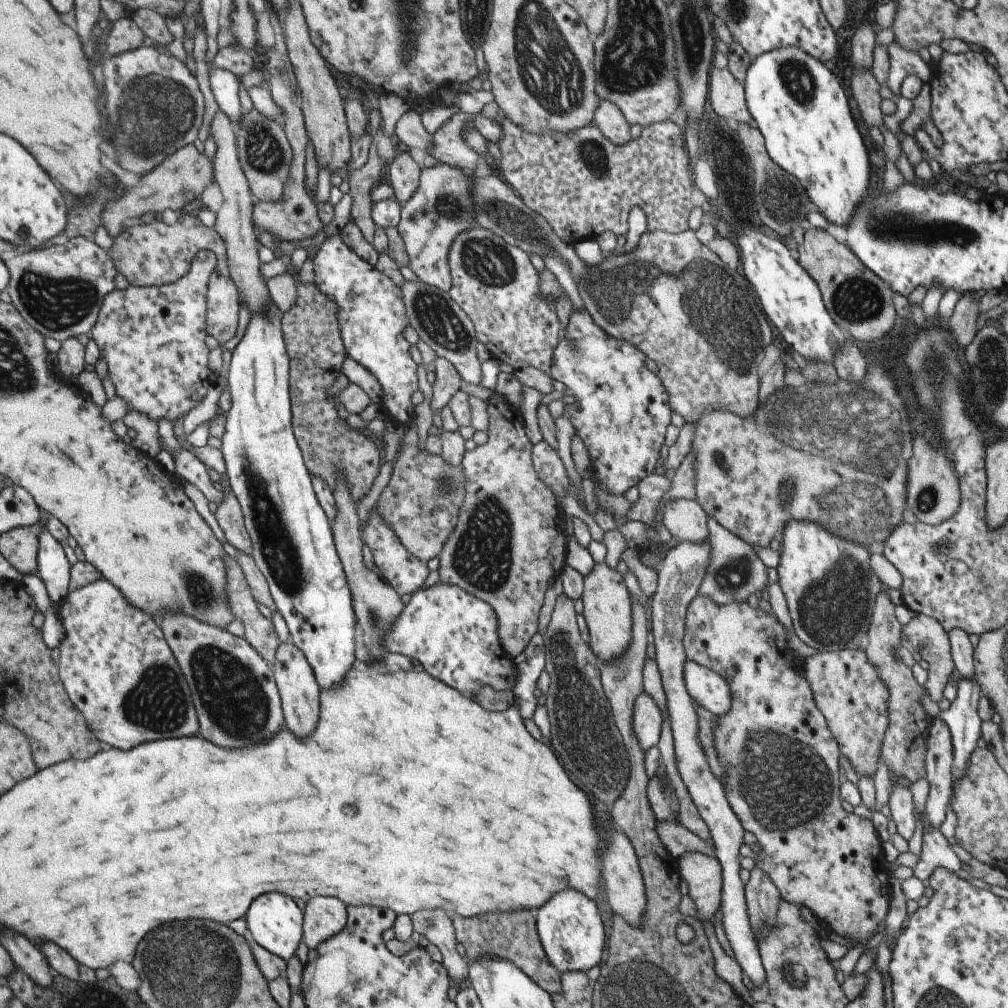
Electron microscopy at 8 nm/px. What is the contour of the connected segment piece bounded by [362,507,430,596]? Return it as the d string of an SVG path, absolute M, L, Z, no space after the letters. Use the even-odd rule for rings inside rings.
M374 507L371 510L370 519L363 530L363 541L371 551L374 560L374 569L378 571L384 581L399 596L403 594L413 594L416 590L421 589L421 584L425 582L429 570L427 569L426 562L419 560L413 556L403 545L402 542L393 534L391 527L386 523L380 514L376 512Z

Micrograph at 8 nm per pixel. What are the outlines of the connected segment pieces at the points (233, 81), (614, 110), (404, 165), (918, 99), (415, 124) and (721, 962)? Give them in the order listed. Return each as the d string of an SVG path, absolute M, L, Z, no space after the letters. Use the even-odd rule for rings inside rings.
M209 66L208 77L210 90L214 96L218 109L230 118L233 127L238 126L238 120L242 113L239 105L239 82L231 72L218 67Z
M600 100L592 116L592 124L614 145L622 145L631 138L630 124L625 120L624 114L621 114L619 107L610 100Z
M396 152L393 161L387 168L387 176L390 176L390 186L394 192L394 198L400 204L414 194L419 175L419 166L411 159L409 153Z
M922 83L919 92L912 100L909 114L901 121L900 130L907 136L914 136L917 129L923 129L933 134L934 129L930 117L930 88L929 83Z
M407 110L394 126L394 141L404 144L406 148L420 148L428 152L431 148L431 135L428 134L419 121L417 110Z
M703 920L702 927L703 933L705 933L705 937L707 938L707 945L709 945L709 949L711 950L711 956L713 957L713 971L715 971L715 975L720 980L726 981L747 1005L750 1006L755 1003L750 997L748 989L742 983L742 970L740 966L734 958L726 955L721 948L710 920Z

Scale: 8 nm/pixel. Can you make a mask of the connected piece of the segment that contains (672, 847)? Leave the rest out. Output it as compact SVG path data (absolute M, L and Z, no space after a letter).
M656 820L656 833L660 843L674 858L680 857L688 851L695 851L715 858L715 849L711 837L705 840L696 837L679 822L660 823Z

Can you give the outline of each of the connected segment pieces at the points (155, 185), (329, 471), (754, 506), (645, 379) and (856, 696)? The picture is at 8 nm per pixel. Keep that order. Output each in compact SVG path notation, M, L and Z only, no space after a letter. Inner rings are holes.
M187 143L178 148L173 154L167 155L158 165L140 180L138 186L125 188L118 201L107 203L102 211L102 224L107 232L115 238L123 229L123 224L131 217L148 216L154 214L158 217L165 208L180 212L184 206L195 199L199 199L201 191L213 182L212 160L202 154L197 143Z
M295 276L295 286L296 293L291 303L291 306L283 313L281 319L281 330L282 337L284 340L284 347L286 348L287 356L289 357L290 371L289 371L289 380L288 380L288 394L290 396L290 409L292 412L292 433L294 434L296 443L298 444L304 465L308 470L308 473L311 477L319 477L321 481L323 481L327 486L330 486L330 489L336 484L335 480L338 478L338 475L342 475L342 479L345 482L345 486L347 492L350 494L354 502L356 503L358 500L361 500L367 492L369 492L369 488L371 488L371 484L373 484L373 480L375 480L375 476L377 476L377 472L379 470L379 450L375 445L374 440L370 436L364 436L357 429L349 428L347 423L345 423L345 415L343 415L340 409L337 407L335 396L330 399L326 397L325 390L331 386L332 382L335 382L336 376L341 373L342 362L343 359L347 356L346 350L344 349L344 344L342 343L342 338L340 337L340 330L338 327L338 316L336 309L336 302L332 301L331 297L325 296L323 293L320 293L320 290L315 286L315 283L303 283L298 280Z
M873 362L866 367L866 374L862 380L862 385L858 388L838 382L834 385L808 385L802 372L787 370L783 372L783 387L776 390L767 402L758 404L756 412L745 419L739 418L733 413L725 411L705 411L694 424L694 437L690 451L694 454L694 489L696 490L697 504L706 512L707 516L715 520L732 532L735 536L743 539L747 544L757 547L767 547L769 541L777 534L782 532L784 524L791 519L802 521L813 521L824 526L831 534L839 535L839 538L847 538L851 542L865 541L867 544L872 542L883 542L891 529L901 522L901 510L905 508L906 488L903 480L907 472L907 459L912 455L911 426L907 426L907 414L903 409L903 404L898 396L898 391L893 386L893 378L885 374L885 370L879 364Z
M585 309L571 311L559 336L559 342L552 352L549 377L555 384L571 390L574 402L579 406L568 421L585 446L597 482L608 493L623 495L631 486L636 486L642 478L653 473L653 469L657 467L657 458L664 450L665 428L671 416L668 394L657 376L645 367L647 357L630 342L609 336L594 324Z
M857 646L838 651L821 651L802 659L805 680L809 683L815 706L825 719L829 732L838 744L838 749L852 764L856 774L872 777L880 756L880 748L888 725L888 690L878 677L876 668L867 660L864 649Z

